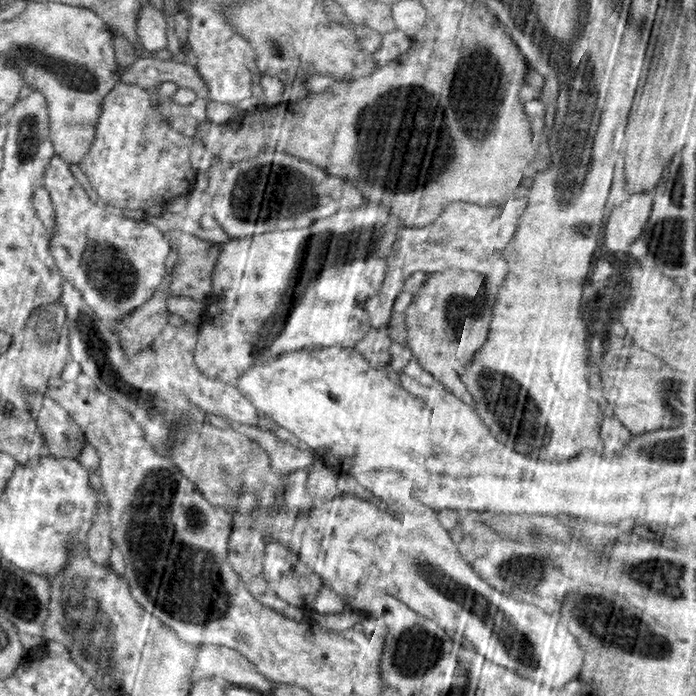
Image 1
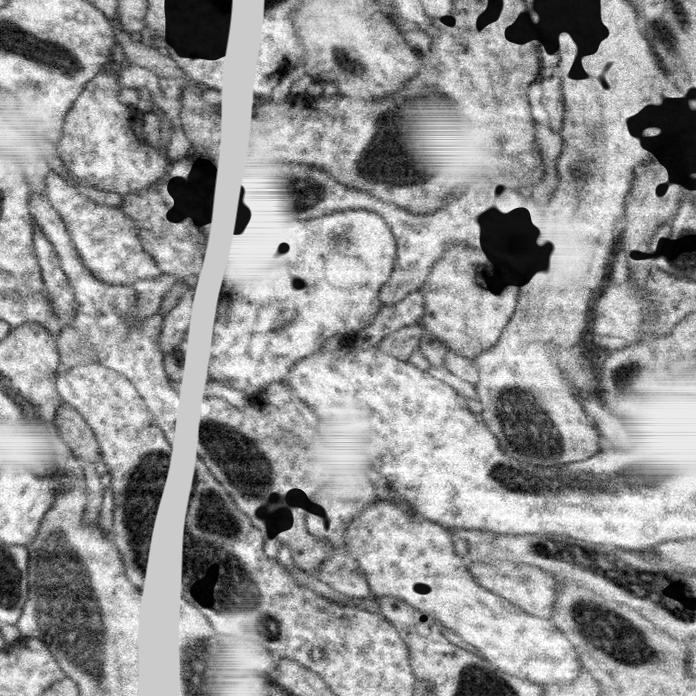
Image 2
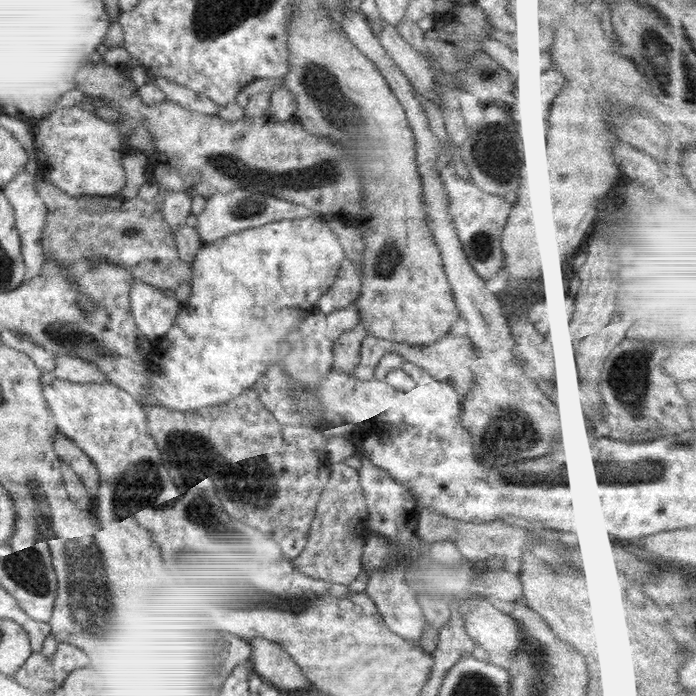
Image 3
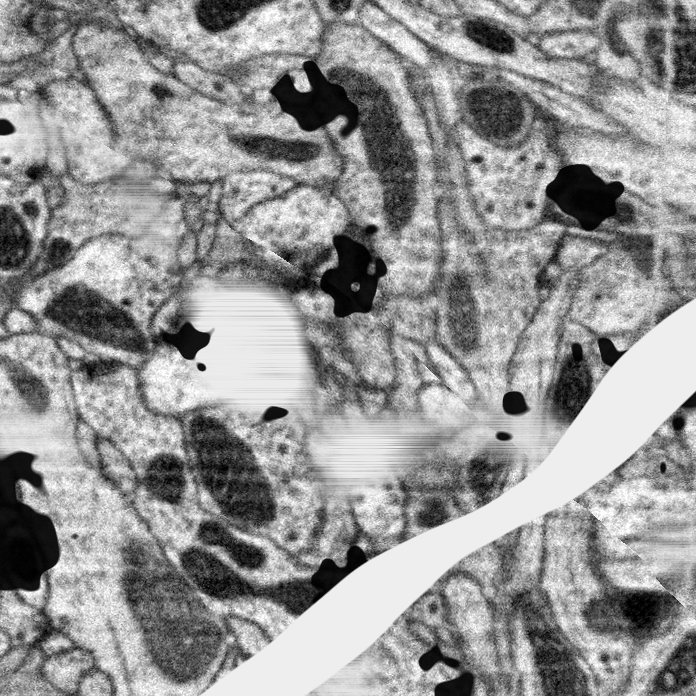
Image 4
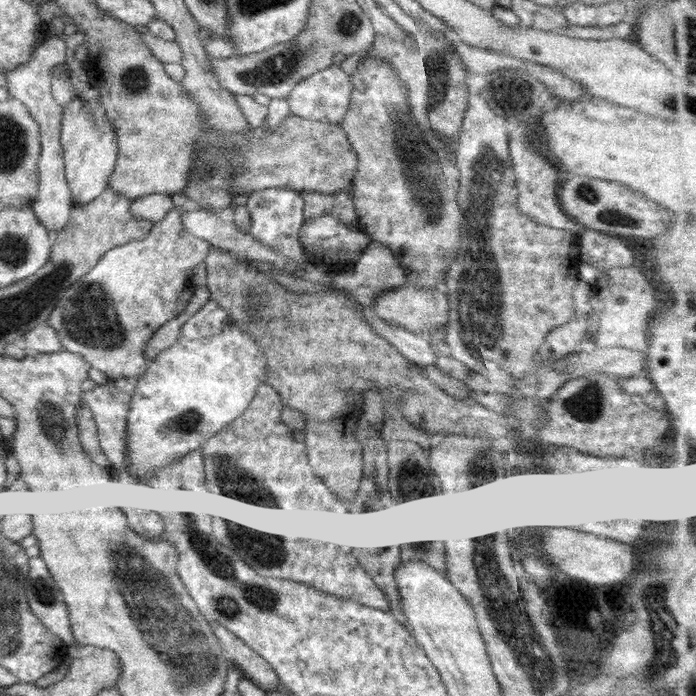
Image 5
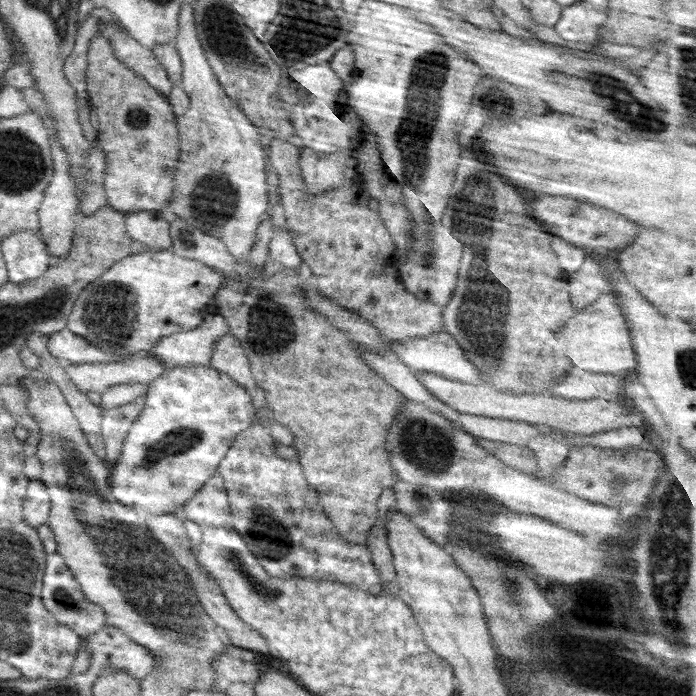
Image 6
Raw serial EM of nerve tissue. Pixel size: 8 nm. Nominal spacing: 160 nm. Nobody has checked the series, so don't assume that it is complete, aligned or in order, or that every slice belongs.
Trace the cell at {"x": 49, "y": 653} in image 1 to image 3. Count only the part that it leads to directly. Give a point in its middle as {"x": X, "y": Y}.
{"x": 45, "y": 675}

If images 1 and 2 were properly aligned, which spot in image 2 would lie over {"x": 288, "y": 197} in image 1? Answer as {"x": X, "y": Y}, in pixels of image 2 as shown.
{"x": 304, "y": 186}

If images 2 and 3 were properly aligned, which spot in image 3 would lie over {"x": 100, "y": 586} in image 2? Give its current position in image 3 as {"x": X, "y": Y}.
{"x": 126, "y": 583}

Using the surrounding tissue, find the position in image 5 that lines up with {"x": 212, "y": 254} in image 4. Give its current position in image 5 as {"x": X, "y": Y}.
{"x": 221, "y": 259}

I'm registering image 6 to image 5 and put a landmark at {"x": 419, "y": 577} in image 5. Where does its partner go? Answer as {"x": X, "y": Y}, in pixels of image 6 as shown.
{"x": 427, "y": 562}

